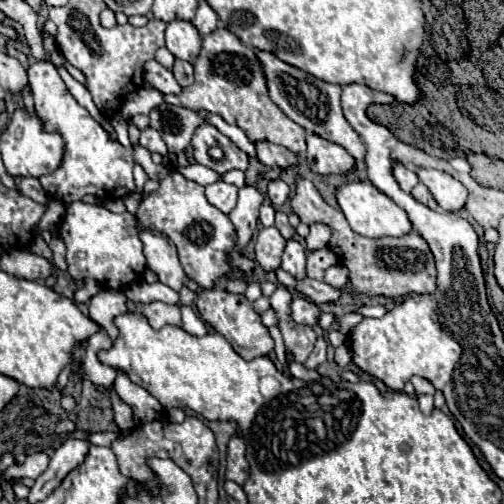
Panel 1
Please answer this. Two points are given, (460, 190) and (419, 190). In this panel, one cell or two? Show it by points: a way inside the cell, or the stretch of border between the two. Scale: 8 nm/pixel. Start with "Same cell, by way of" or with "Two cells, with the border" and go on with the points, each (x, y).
Two cells, with the border (420, 181), (427, 186), (437, 204), (442, 208), (442, 211)

